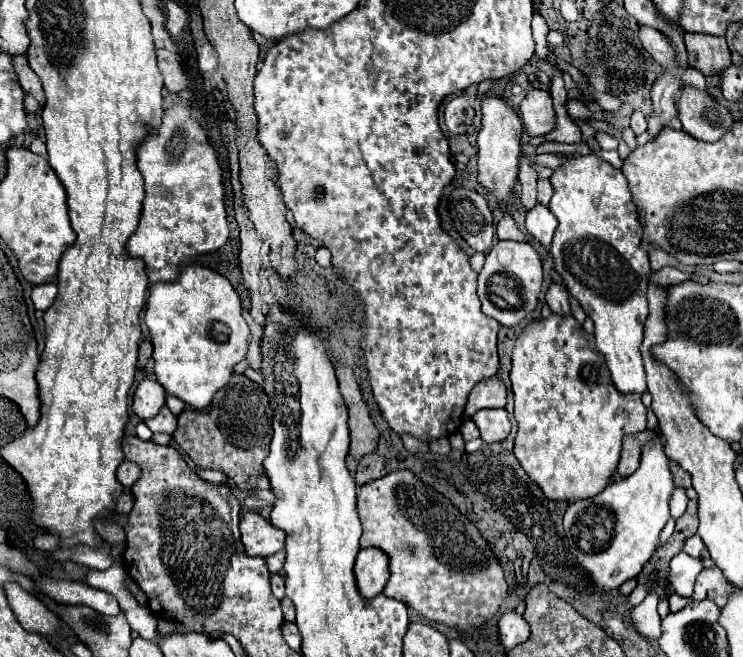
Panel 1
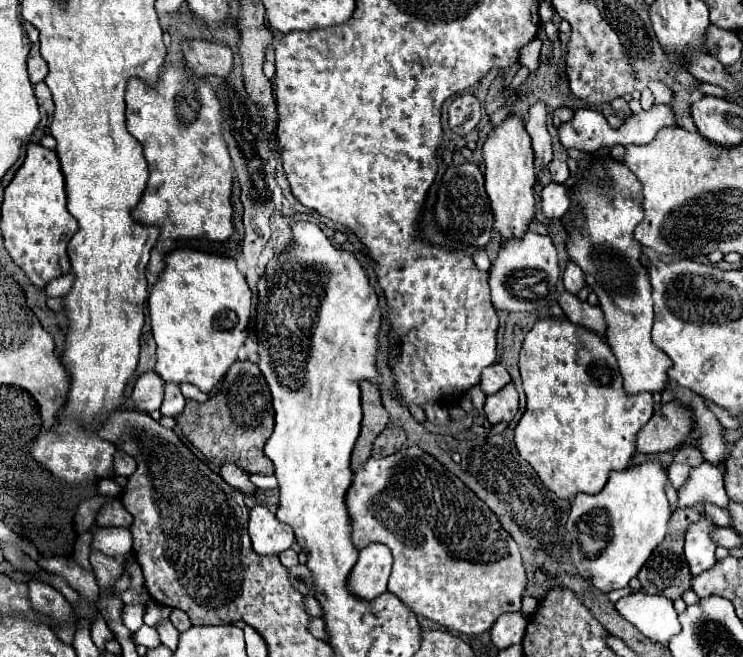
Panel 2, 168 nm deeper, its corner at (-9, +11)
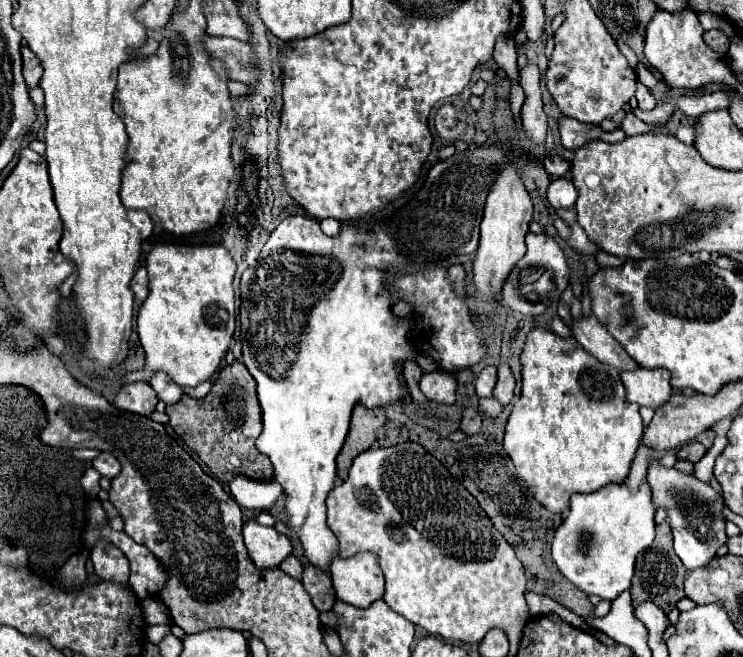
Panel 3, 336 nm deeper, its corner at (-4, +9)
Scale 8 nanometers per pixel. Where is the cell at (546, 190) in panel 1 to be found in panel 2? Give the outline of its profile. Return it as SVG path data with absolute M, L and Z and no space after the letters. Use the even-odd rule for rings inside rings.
M552 161L550 165L548 165L548 169L550 169L550 173L552 173L552 181L556 181L556 183L564 183L568 177L570 177L570 171L568 171L568 165L566 165L566 161Z

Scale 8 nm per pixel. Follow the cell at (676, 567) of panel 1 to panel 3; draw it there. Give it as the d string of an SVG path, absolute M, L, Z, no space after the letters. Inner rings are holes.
M651 461L647 483L653 491L653 503L665 505L669 509L669 523L673 527L675 539L675 553L683 561L689 571L705 567L713 557L715 551L725 543L725 519L721 511L721 495L713 491L711 485L695 479L693 475L679 473L675 469L665 469L659 461Z

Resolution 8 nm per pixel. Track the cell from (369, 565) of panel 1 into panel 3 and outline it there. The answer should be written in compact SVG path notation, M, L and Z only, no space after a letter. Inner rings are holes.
M371 551L357 553L349 559L335 557L331 563L331 579L337 599L353 607L369 607L385 591L381 567Z

